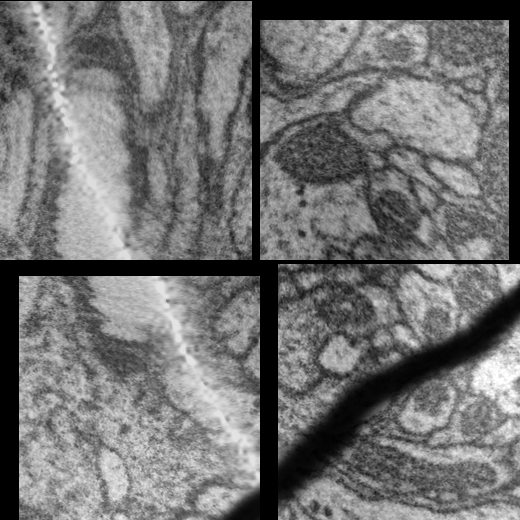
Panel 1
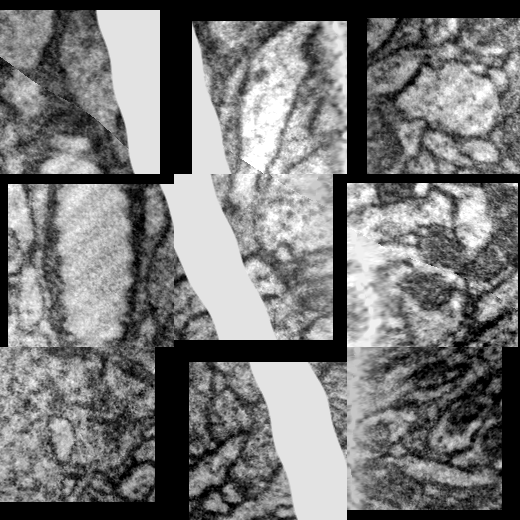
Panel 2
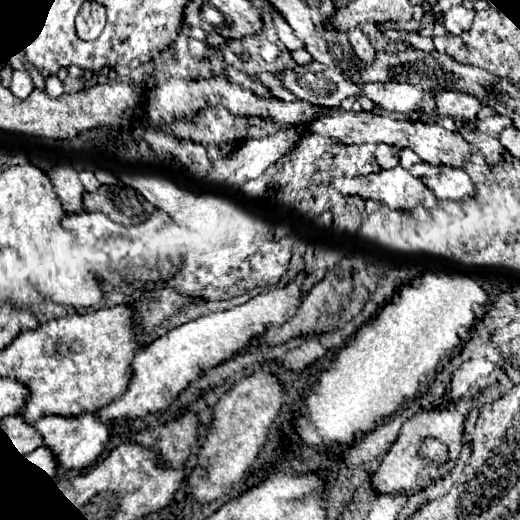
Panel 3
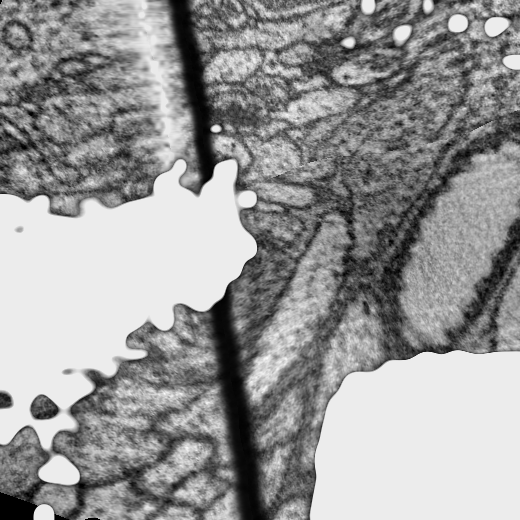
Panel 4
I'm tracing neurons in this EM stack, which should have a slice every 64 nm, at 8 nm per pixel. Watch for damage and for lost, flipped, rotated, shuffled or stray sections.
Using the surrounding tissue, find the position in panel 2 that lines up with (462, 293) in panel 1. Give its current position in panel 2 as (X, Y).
(426, 252)

